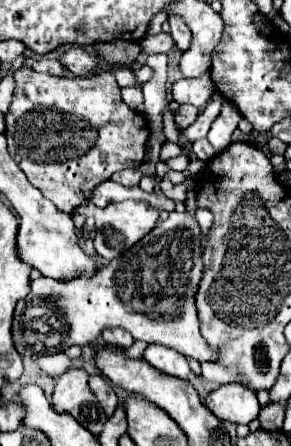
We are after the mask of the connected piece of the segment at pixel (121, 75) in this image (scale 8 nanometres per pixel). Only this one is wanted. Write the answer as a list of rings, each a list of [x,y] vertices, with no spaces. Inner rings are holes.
[[[116,68],[114,74],[116,74],[116,80],[118,80],[120,88],[128,88],[128,86],[142,88],[142,84],[136,80],[136,76],[132,74],[132,70],[128,70],[128,68]]]

